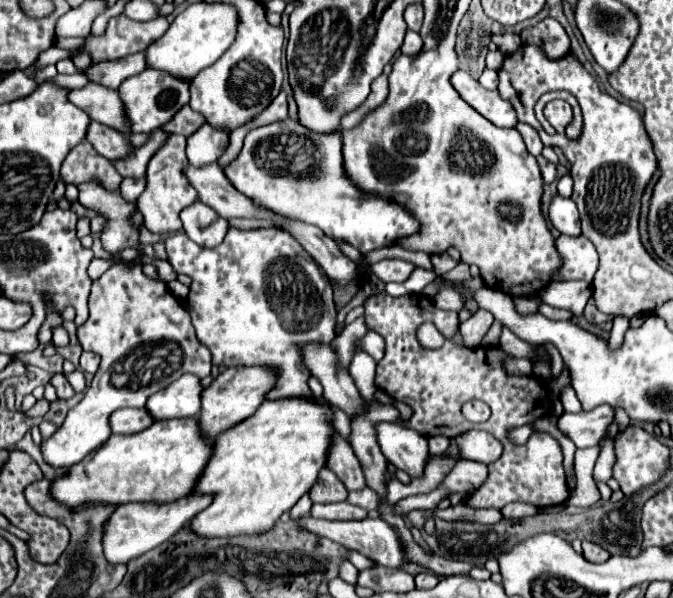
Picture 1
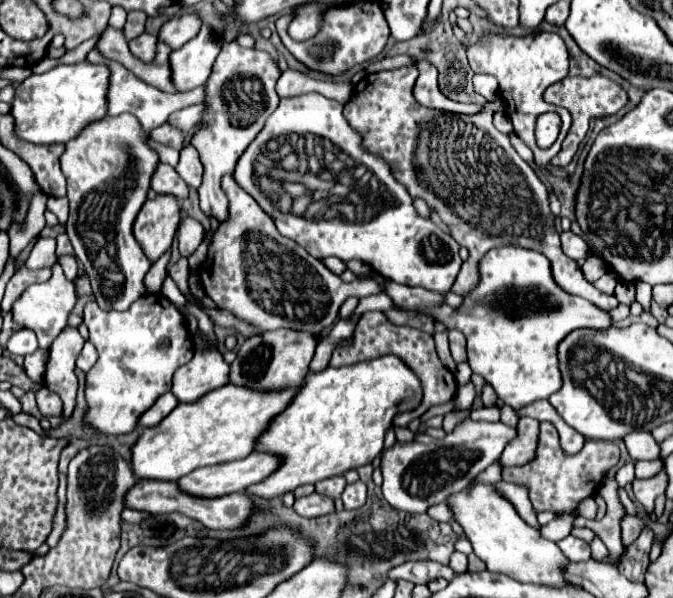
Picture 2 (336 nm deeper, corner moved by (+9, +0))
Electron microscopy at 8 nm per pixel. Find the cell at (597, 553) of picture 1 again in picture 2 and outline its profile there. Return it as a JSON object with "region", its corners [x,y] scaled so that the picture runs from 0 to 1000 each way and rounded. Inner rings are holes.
{"region":[[[842,896],[837,903],[828,906],[828,913],[834,916],[834,923],[848,936],[848,940],[866,940],[878,933],[878,916],[872,913],[872,906],[854,900],[854,896]]]}

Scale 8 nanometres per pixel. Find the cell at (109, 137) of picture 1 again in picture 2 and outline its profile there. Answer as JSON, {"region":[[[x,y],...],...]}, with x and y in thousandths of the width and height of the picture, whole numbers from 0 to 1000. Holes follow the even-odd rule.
{"region":[[[236,274],[233,288],[227,294],[224,314],[233,324],[254,324],[263,334],[275,334],[281,328],[278,308],[272,308],[272,301],[266,301],[266,291],[260,288],[260,281],[248,278],[248,274]]]}

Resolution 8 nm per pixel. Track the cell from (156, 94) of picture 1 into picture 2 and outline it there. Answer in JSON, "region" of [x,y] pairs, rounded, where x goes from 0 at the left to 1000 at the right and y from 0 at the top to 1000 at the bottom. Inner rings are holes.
{"region":[[[299,43],[299,54],[281,67],[272,80],[254,90],[254,120],[257,137],[266,154],[287,151],[302,144],[314,124],[316,104],[328,87],[325,60],[308,43]]]}

